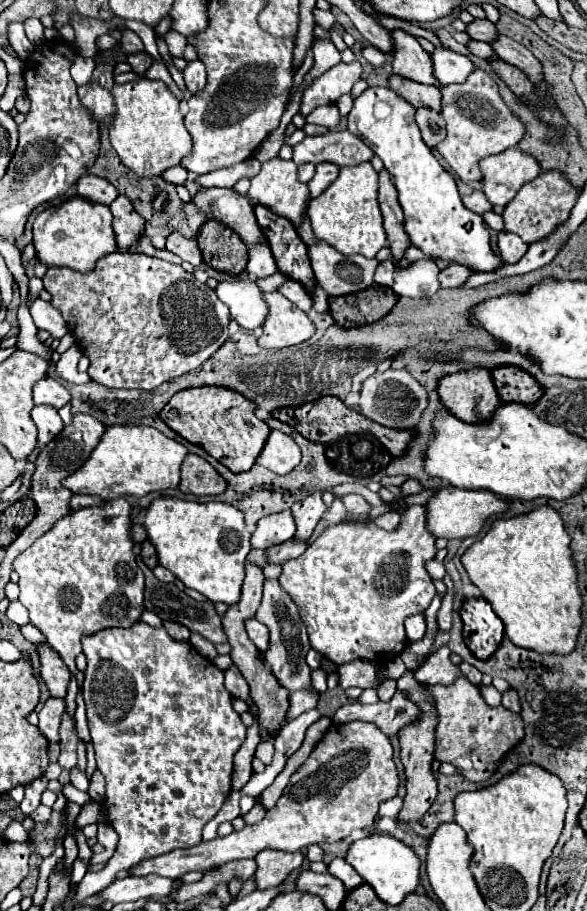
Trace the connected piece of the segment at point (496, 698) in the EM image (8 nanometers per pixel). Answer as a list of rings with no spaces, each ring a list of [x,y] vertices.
[[[480,684],[480,694],[482,694],[482,698],[488,706],[498,706],[500,704],[500,692],[492,684],[490,686]]]

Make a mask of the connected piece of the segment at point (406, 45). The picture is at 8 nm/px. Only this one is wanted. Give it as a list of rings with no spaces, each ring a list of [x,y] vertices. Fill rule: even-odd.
[[[390,30],[390,40],[392,40],[392,44],[394,44],[392,54],[390,54],[394,74],[400,74],[400,76],[404,76],[404,78],[408,78],[408,80],[414,80],[414,82],[436,84],[436,86],[440,86],[440,84],[436,82],[436,78],[432,78],[432,68],[430,68],[428,52],[424,52],[424,50],[420,48],[420,44],[416,42],[414,36],[410,36],[410,34],[402,32],[402,30]]]

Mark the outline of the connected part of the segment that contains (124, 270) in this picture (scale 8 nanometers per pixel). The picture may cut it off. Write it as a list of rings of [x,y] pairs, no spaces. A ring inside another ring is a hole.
[[[112,252],[104,258],[100,258],[96,262],[96,268],[88,274],[82,274],[82,272],[74,272],[70,268],[48,268],[48,272],[44,274],[44,288],[48,290],[48,294],[52,296],[50,304],[62,314],[62,318],[66,320],[72,336],[76,338],[76,344],[78,348],[84,352],[84,356],[90,360],[90,366],[88,366],[88,376],[106,386],[106,388],[140,388],[140,390],[152,390],[168,380],[174,380],[194,368],[198,368],[206,358],[210,358],[222,344],[224,340],[228,338],[228,320],[230,320],[230,312],[228,308],[216,298],[214,290],[210,290],[206,284],[198,282],[192,274],[188,278],[188,272],[178,266],[178,264],[170,264],[170,262],[164,262],[160,258],[154,258],[154,256],[146,256],[146,254],[132,254],[132,252]]]

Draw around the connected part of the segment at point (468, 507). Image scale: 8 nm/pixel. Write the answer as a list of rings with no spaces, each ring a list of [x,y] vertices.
[[[444,486],[434,490],[434,494],[430,496],[430,500],[424,504],[426,508],[426,528],[434,538],[466,538],[466,536],[474,536],[480,532],[482,522],[508,508],[506,500],[498,498],[492,492],[486,490],[460,490],[460,488],[452,488],[452,486]]]

